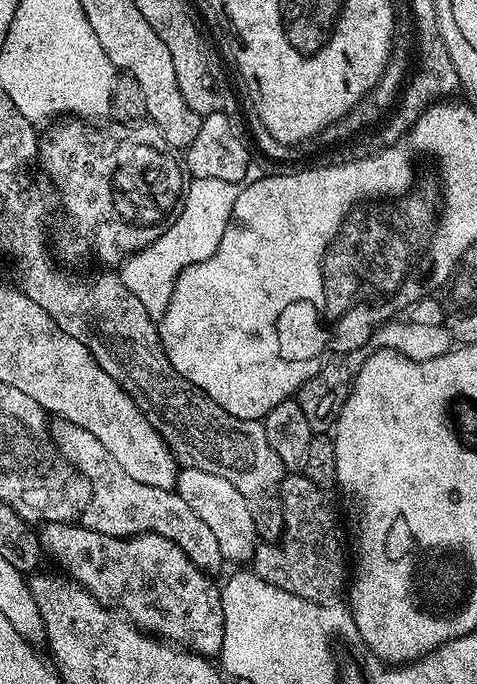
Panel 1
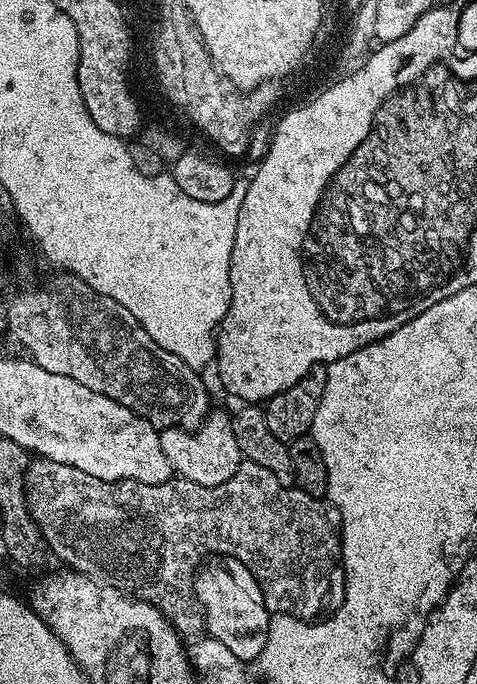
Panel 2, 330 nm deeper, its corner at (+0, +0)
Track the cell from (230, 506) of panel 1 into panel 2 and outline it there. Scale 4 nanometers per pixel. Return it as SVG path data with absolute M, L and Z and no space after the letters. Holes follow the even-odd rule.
M216 410L209 411L204 423L195 430L177 427L163 429L160 432L160 441L166 458L170 458L173 473L181 480L198 482L198 486L218 486L222 482L226 482L238 470L242 459L238 450L238 438L234 438L229 413L216 412Z

